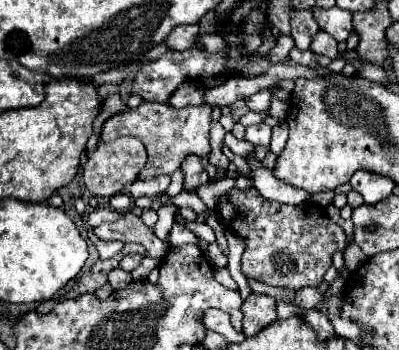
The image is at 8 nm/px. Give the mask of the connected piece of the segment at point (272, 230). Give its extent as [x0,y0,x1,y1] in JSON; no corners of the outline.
[218,188,346,290]

